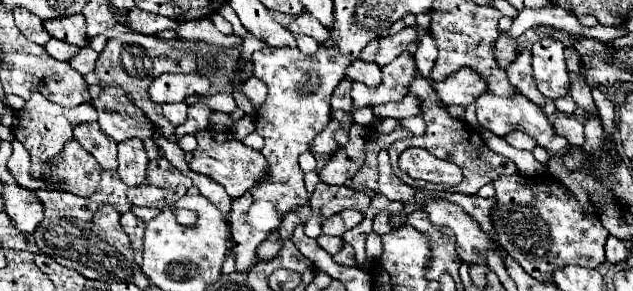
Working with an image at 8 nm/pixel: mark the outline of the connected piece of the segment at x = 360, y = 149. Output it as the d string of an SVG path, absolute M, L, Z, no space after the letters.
M364 125L350 127L350 141L336 151L334 157L318 171L320 181L326 185L344 185L364 163Z

